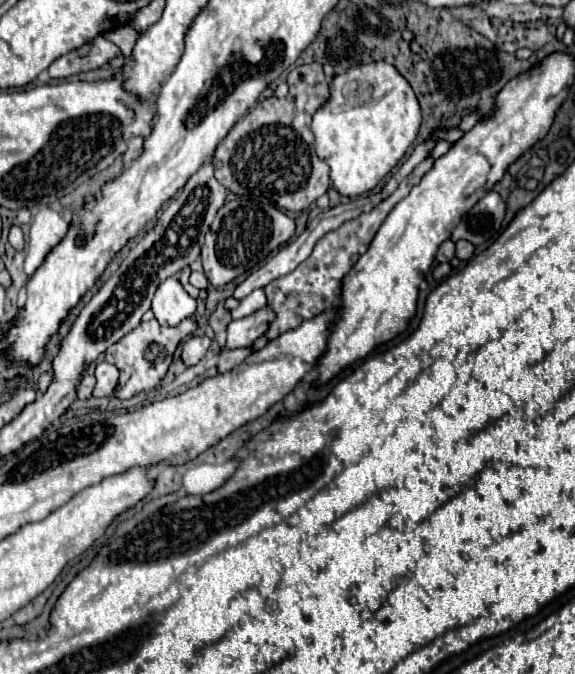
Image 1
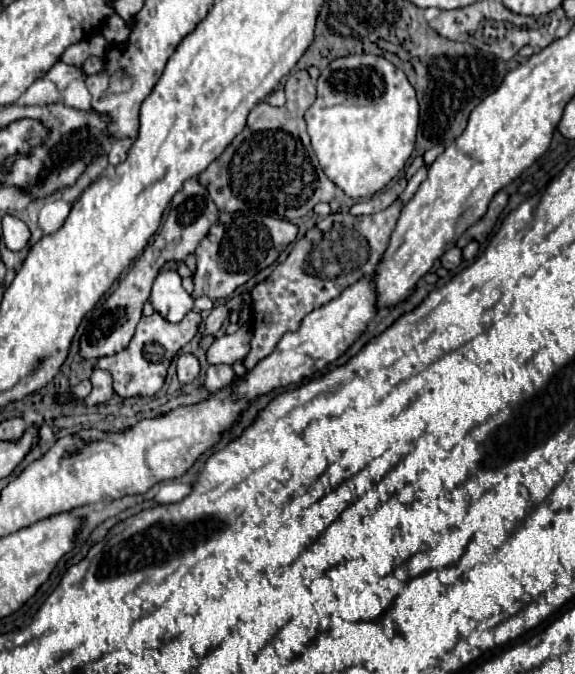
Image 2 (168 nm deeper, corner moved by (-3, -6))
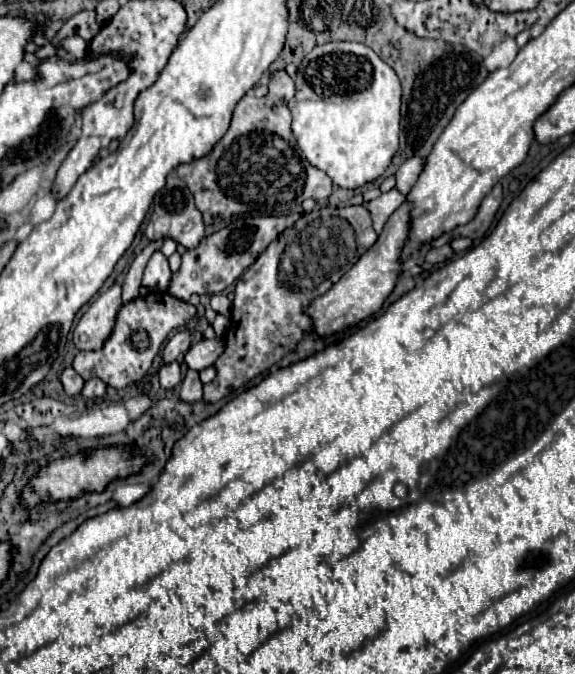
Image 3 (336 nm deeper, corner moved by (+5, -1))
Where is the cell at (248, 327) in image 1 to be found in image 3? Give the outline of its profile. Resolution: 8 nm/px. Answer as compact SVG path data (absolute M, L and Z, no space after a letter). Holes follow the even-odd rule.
M221 338L199 340L197 344L193 344L193 346L189 348L189 352L185 354L183 362L187 364L189 370L197 370L197 372L201 372L203 368L211 366L211 364L219 358L219 354L223 352L223 348L225 348L225 344L223 344Z

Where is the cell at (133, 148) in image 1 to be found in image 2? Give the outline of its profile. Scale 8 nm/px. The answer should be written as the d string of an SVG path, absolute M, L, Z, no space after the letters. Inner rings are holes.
M125 138L113 141L111 149L108 152L108 161L112 166L123 162L127 157L127 152L131 145L134 143L135 139Z

